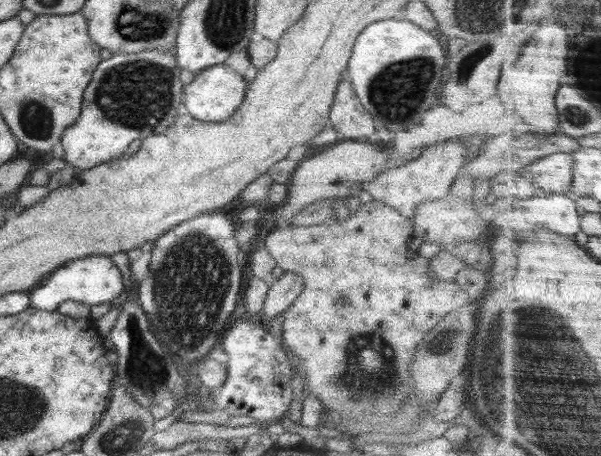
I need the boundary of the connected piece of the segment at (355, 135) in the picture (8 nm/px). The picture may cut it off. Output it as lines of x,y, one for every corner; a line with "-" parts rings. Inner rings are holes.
346,77
337,86
329,120
329,125
343,134
343,140
366,140
376,132
373,116
359,102

